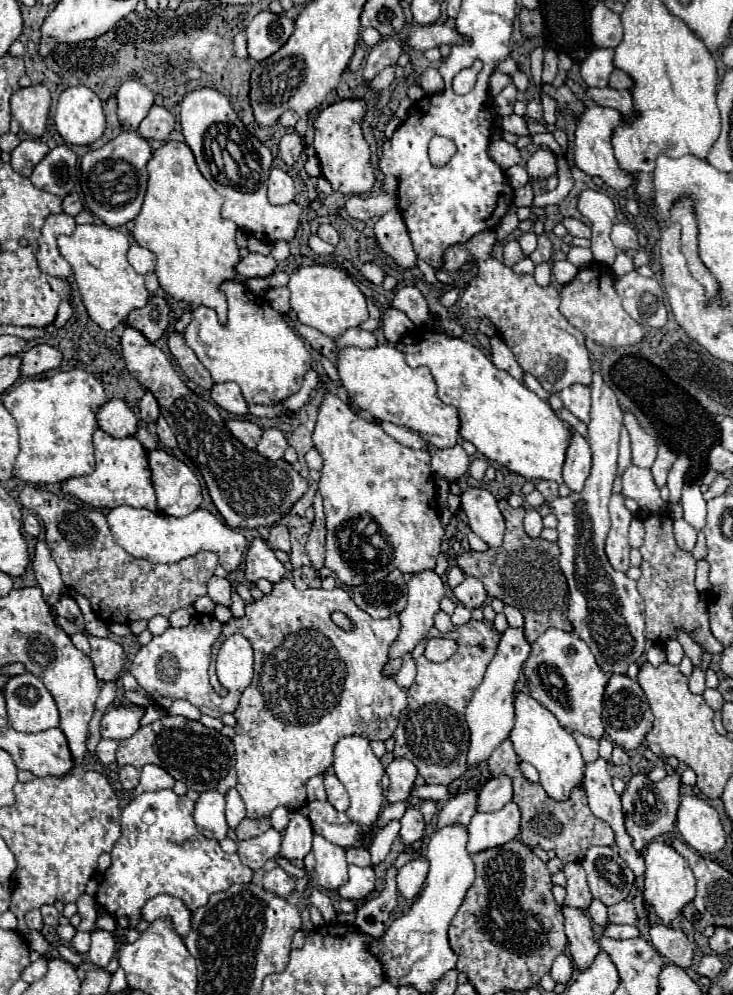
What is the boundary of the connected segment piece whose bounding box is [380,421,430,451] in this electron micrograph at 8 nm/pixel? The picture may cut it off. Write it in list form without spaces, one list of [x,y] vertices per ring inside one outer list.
[[[380,423],[380,427],[390,435],[390,437],[394,437],[398,443],[402,443],[402,445],[406,445],[406,447],[412,447],[412,449],[428,449],[430,451],[430,445],[418,435],[418,433],[414,433],[414,431],[410,431],[410,429],[404,429],[404,427],[398,427],[398,425],[394,425],[394,423]]]

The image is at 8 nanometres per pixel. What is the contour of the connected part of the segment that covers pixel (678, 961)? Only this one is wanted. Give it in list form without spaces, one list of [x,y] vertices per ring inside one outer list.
[[[644,903],[644,909],[648,913],[648,929],[650,929],[652,945],[658,949],[658,953],[666,961],[670,961],[682,969],[688,969],[694,959],[694,949],[692,949],[692,943],[688,941],[688,937],[684,935],[684,931],[660,923],[658,917],[654,915],[652,905]]]

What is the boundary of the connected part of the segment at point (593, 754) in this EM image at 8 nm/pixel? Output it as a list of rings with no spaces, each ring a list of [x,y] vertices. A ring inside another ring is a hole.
[[[578,731],[574,733],[574,739],[576,739],[576,743],[578,743],[580,751],[582,751],[584,763],[592,763],[592,761],[598,759],[598,741],[596,739],[590,739],[590,737],[586,737],[586,735],[578,733]]]

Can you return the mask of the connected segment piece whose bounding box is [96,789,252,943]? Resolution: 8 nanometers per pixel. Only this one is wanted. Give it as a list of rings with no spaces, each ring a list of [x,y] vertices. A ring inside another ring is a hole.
[[[172,789],[140,793],[122,811],[122,819],[120,819],[122,837],[112,847],[112,853],[110,853],[112,865],[102,876],[96,892],[96,901],[114,917],[122,917],[122,915],[130,917],[132,925],[124,937],[128,943],[136,941],[140,935],[134,931],[134,925],[140,921],[140,907],[148,899],[152,899],[160,893],[168,893],[168,895],[180,897],[190,911],[196,911],[198,907],[208,903],[210,895],[214,895],[218,891],[226,891],[234,883],[250,883],[250,879],[252,879],[252,869],[244,867],[236,853],[234,855],[224,853],[216,839],[208,839],[200,831],[196,831],[192,811],[194,811],[194,801],[190,801],[186,795],[184,797],[176,795]]]

